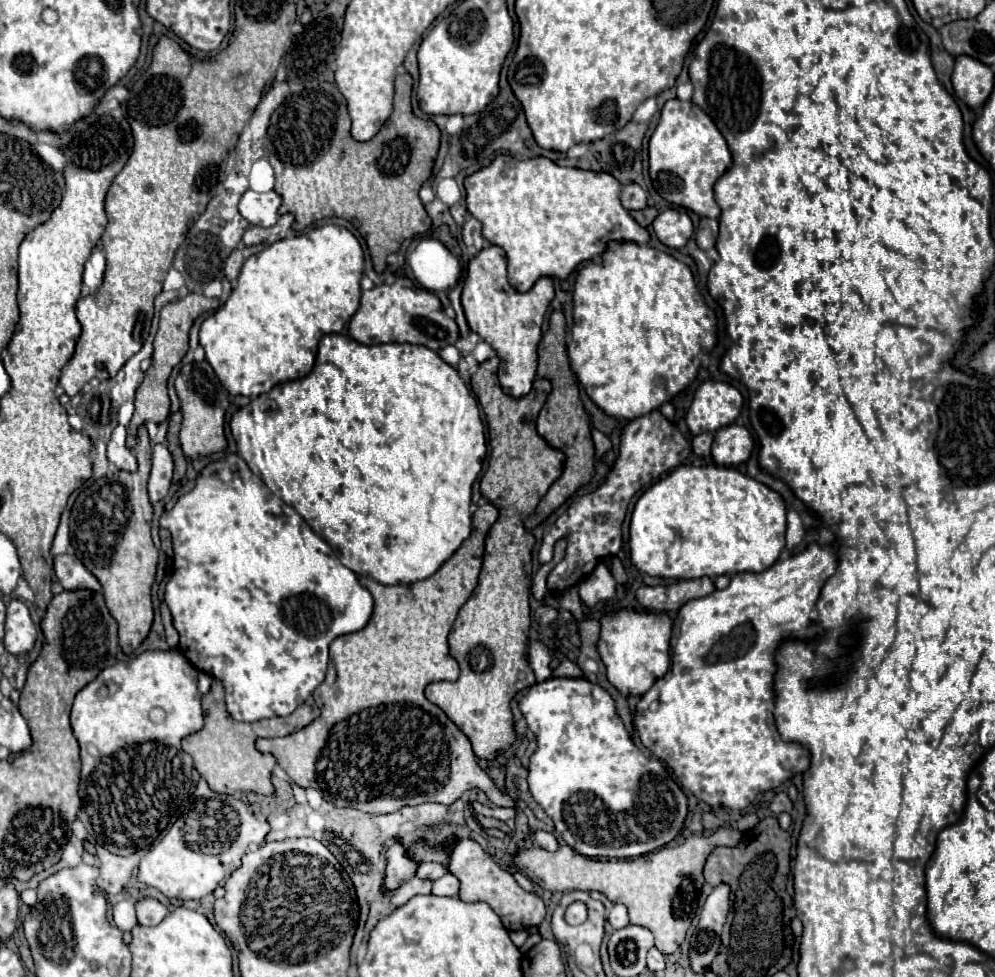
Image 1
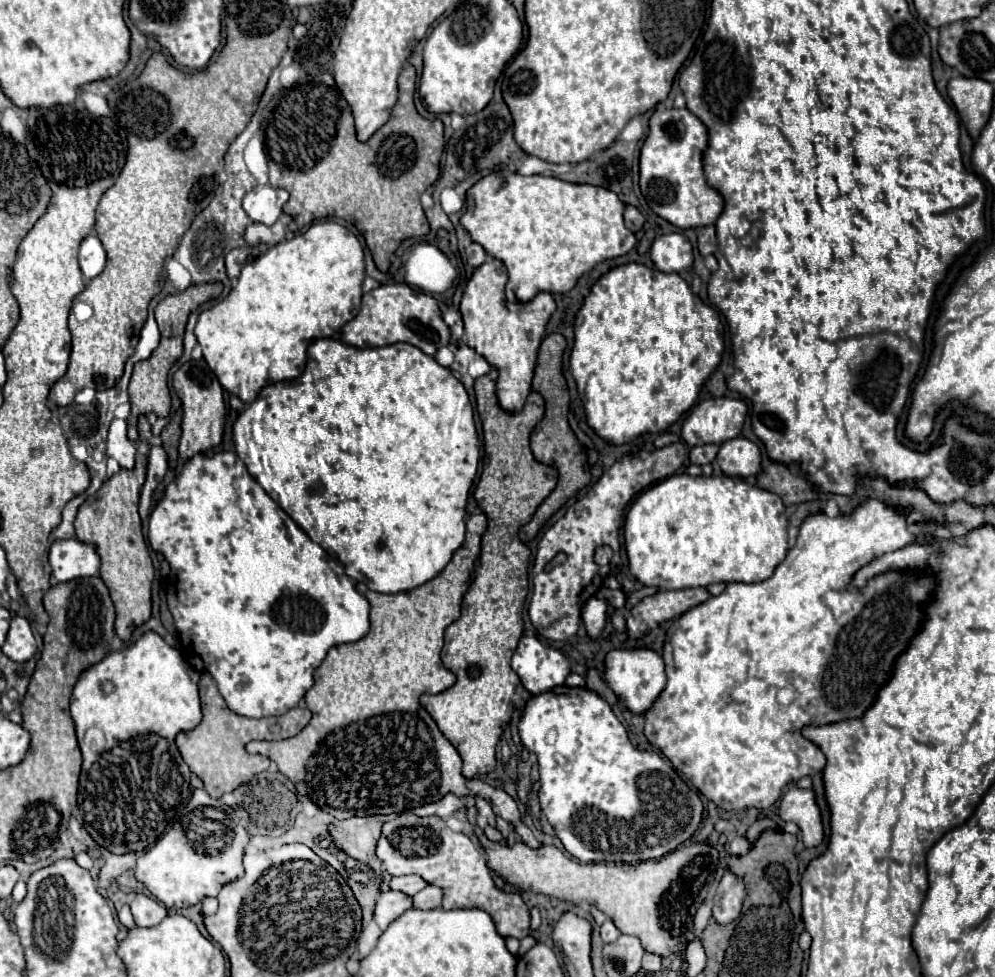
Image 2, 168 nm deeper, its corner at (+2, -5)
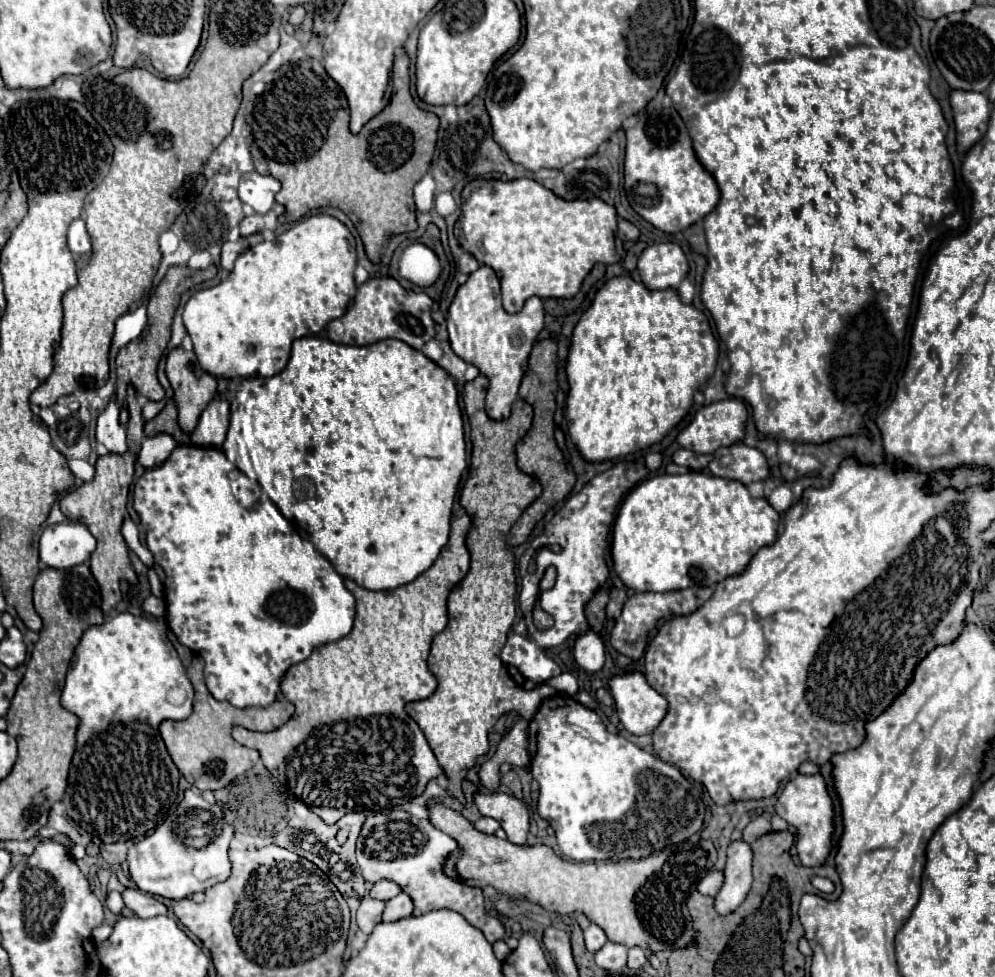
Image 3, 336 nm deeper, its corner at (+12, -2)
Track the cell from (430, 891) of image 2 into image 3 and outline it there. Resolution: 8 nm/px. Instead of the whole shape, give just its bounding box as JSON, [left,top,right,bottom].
[384,892,414,922]

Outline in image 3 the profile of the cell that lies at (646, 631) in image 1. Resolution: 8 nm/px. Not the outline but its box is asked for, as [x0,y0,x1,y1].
[610,672,666,734]

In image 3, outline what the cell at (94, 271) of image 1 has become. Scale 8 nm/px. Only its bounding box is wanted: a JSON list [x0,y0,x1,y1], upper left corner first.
[68,220,92,256]

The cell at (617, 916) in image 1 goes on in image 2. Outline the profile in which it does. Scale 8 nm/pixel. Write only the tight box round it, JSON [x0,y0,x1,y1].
[600,919,620,943]

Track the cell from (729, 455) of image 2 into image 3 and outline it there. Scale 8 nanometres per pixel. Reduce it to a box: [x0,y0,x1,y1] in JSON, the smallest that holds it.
[708,442,768,484]

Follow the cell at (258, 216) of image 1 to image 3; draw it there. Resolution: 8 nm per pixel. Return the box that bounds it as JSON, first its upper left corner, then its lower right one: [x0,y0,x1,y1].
[240,172,280,214]

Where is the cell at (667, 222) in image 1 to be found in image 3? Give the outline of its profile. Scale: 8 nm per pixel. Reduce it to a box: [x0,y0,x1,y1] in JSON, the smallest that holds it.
[638,242,688,290]

